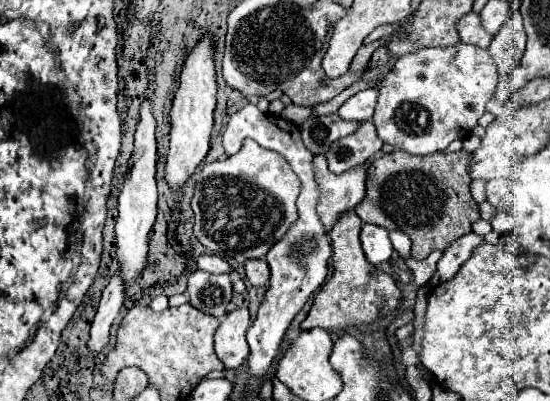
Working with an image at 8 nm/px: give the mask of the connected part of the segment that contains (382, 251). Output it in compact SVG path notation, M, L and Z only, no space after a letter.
M363 224L361 228L361 244L363 244L363 252L365 252L365 258L379 266L387 260L391 260L391 254L393 254L393 246L391 246L391 240L389 240L389 232L381 226L375 226L375 224Z

